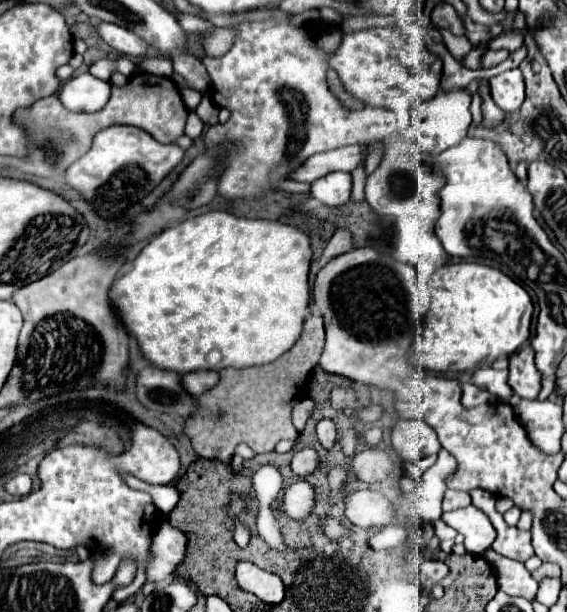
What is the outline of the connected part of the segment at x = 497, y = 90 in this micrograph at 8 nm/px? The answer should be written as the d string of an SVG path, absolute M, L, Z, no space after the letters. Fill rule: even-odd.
M516 68L490 78L490 96L504 112L512 114L520 110L520 104L524 102L522 72Z

